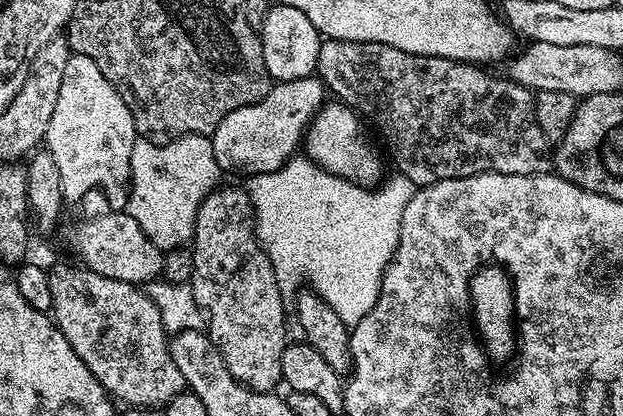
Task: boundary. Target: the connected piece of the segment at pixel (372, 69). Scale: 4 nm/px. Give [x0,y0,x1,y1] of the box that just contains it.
[316,38,552,187]

